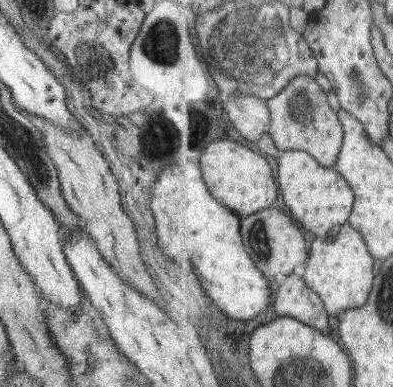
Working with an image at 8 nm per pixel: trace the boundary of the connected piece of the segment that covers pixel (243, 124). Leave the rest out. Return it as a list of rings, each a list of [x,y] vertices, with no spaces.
[[[241,94],[229,99],[227,107],[230,117],[238,126],[239,132],[254,142],[258,142],[271,132],[273,112],[270,99],[254,94]]]

